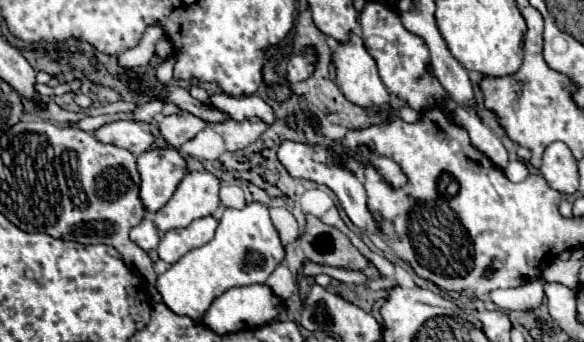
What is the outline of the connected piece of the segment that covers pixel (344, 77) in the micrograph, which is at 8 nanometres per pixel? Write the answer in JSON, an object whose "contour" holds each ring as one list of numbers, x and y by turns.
{"contour":[[351,33,345,43,339,43,337,49,331,53,331,59,335,65,335,81,349,101,353,101,365,109,375,109,375,111,383,109,389,103,389,91,385,89,383,81,379,79,375,59,367,53,363,39,357,33]]}

